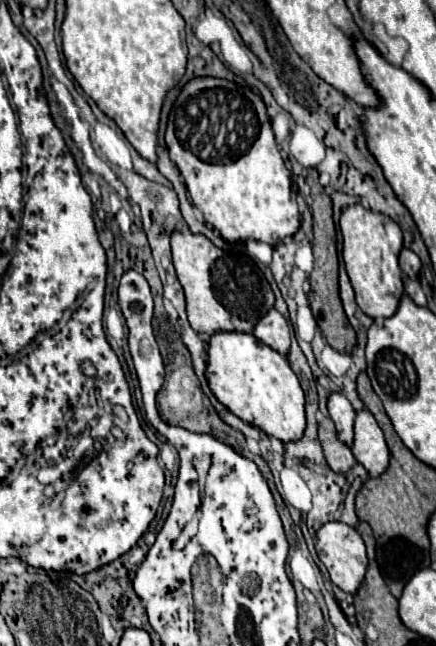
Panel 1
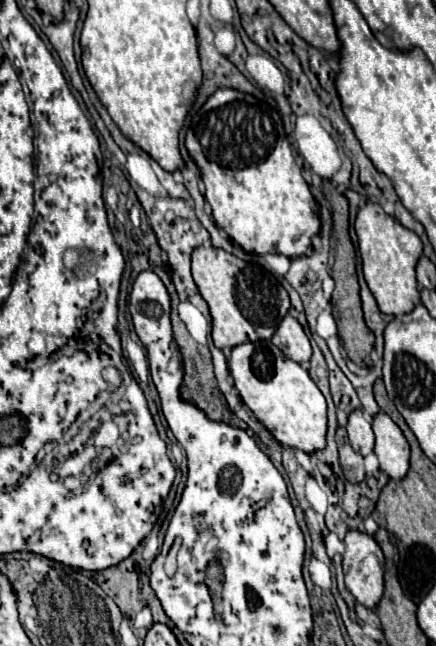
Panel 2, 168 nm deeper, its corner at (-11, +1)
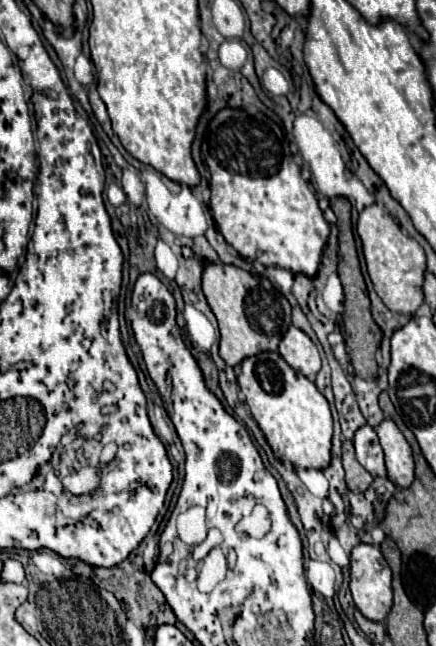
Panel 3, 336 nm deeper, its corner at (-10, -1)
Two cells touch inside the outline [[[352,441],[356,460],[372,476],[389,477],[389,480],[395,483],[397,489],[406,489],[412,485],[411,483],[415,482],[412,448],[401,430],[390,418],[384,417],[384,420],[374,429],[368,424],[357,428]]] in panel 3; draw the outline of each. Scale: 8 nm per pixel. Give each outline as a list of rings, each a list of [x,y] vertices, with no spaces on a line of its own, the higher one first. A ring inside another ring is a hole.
[[[384,417],[374,430],[383,449],[386,477],[395,483],[397,489],[410,487],[415,482],[414,458],[407,439],[390,418]]]
[[[365,424],[357,428],[352,439],[356,452],[356,460],[372,476],[386,477],[384,453],[381,449],[379,437],[373,427]]]

